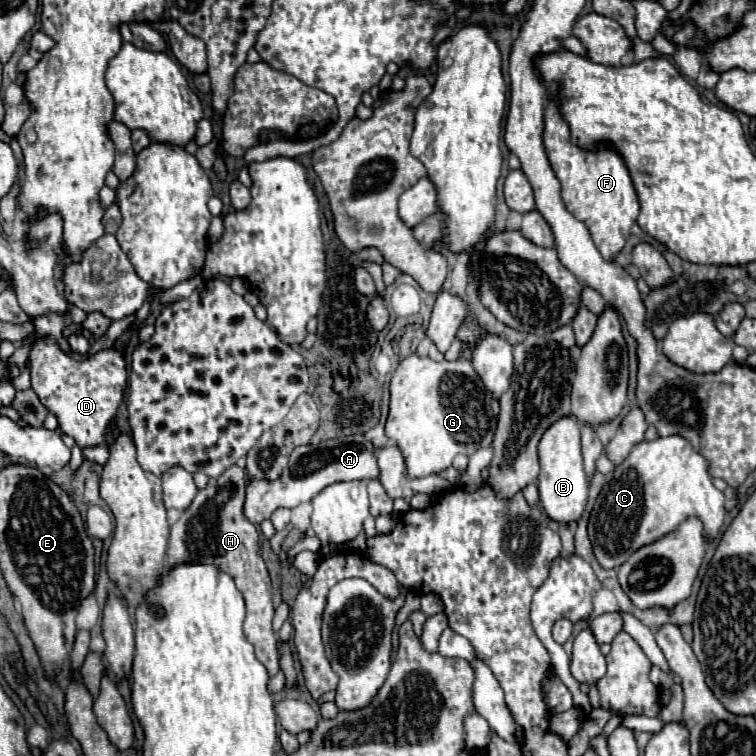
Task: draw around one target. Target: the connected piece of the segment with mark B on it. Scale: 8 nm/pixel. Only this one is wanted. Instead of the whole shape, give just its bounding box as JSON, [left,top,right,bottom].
[538,418,588,524]

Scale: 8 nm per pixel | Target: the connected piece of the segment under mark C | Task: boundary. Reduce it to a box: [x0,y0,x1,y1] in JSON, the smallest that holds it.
[588,434,724,568]

